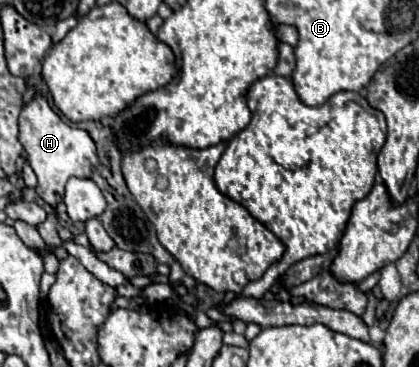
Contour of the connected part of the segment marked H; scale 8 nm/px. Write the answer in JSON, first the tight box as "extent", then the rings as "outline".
{"extent":[18,96,98,206],"outline":[[[44,96],[34,98],[28,106],[22,108],[18,140],[28,154],[28,162],[32,166],[34,174],[38,176],[36,192],[50,206],[54,206],[56,202],[62,200],[64,184],[70,176],[90,178],[94,168],[98,166],[96,146],[94,146],[92,138],[88,136],[88,132],[66,126],[66,122],[60,116],[56,116],[56,112],[50,108],[50,104]]]}

